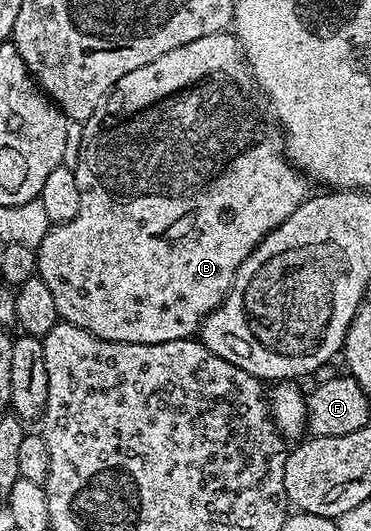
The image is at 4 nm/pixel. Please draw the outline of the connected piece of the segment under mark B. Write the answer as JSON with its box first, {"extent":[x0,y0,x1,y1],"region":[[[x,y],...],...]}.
{"extent":[35,31,310,345],"region":[[[228,31],[202,35],[202,39],[186,43],[186,47],[158,55],[154,63],[146,63],[146,67],[138,67],[138,71],[122,75],[122,79],[118,79],[116,86],[96,108],[94,115],[83,122],[82,129],[84,134],[80,137],[80,150],[76,153],[76,161],[74,160],[82,207],[78,215],[74,215],[74,219],[61,225],[52,225],[40,245],[35,248],[36,271],[54,295],[54,307],[58,307],[60,321],[82,327],[90,331],[90,335],[103,341],[153,345],[183,337],[191,338],[199,330],[205,317],[210,316],[224,302],[224,296],[230,291],[234,275],[238,267],[242,267],[246,255],[250,255],[250,251],[258,247],[267,233],[290,219],[290,215],[294,215],[294,211],[310,193],[309,182],[304,174],[286,156],[284,134],[274,120],[264,94],[260,92],[244,50],[240,48],[240,42]]]}

